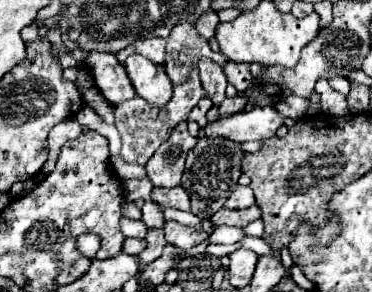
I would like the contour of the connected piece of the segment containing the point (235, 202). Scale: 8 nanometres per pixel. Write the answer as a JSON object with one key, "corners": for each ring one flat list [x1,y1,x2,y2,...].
{"corners":[[236,186,228,196,224,208,248,208,254,204,254,192,250,186]]}

